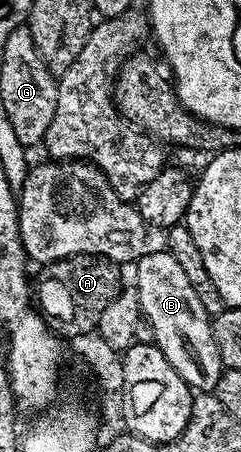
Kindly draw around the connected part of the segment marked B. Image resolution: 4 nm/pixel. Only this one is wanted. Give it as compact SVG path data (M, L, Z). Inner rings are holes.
M168 249L152 251L142 255L135 264L135 290L141 302L141 314L151 329L155 329L155 343L163 357L171 361L171 369L175 369L194 392L212 392L223 368L215 345L211 316L203 309L203 301L199 301L195 289L191 289L187 273L183 273L173 254Z

